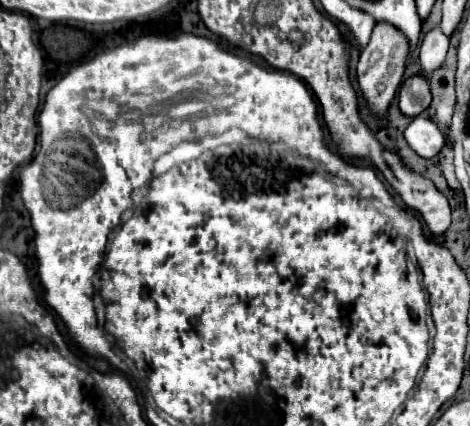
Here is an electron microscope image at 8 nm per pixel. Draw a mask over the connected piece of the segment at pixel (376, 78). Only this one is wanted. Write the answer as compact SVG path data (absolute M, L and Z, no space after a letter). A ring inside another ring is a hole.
M378 21L372 31L370 43L360 53L360 61L358 61L358 83L374 113L378 115L386 113L398 85L402 83L406 57L408 57L408 37L404 37L404 33L400 33L400 29L396 29L394 25L386 21Z

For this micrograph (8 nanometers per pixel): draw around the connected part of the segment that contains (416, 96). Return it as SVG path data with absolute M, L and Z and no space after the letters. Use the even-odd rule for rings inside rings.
M412 75L404 79L400 91L398 91L398 103L400 111L408 117L420 115L424 109L428 109L432 97L430 97L430 87L424 79L424 75Z

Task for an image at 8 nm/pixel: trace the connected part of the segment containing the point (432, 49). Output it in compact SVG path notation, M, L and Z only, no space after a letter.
M434 27L424 35L418 49L420 49L418 59L420 59L422 71L434 71L442 65L442 61L446 57L448 37L444 33L440 33L440 27Z

